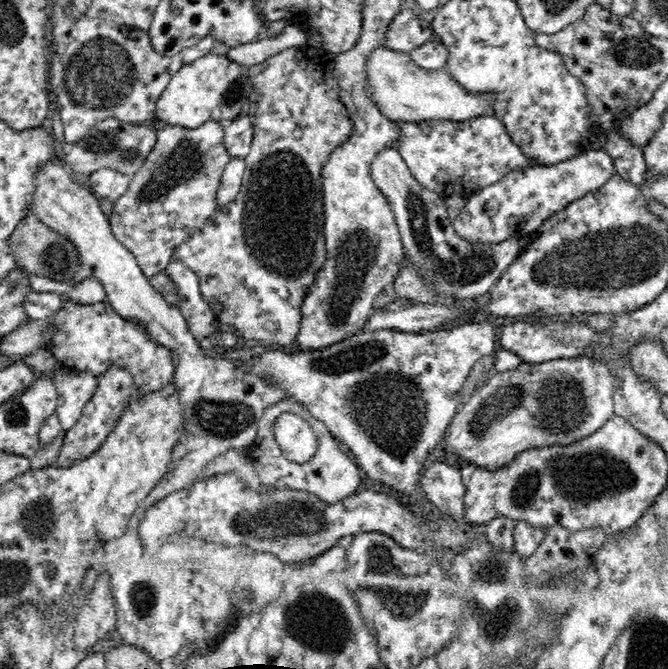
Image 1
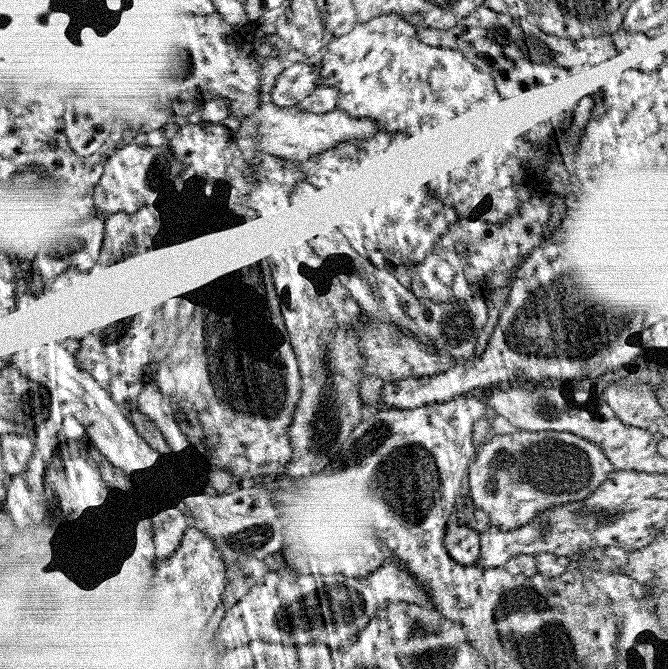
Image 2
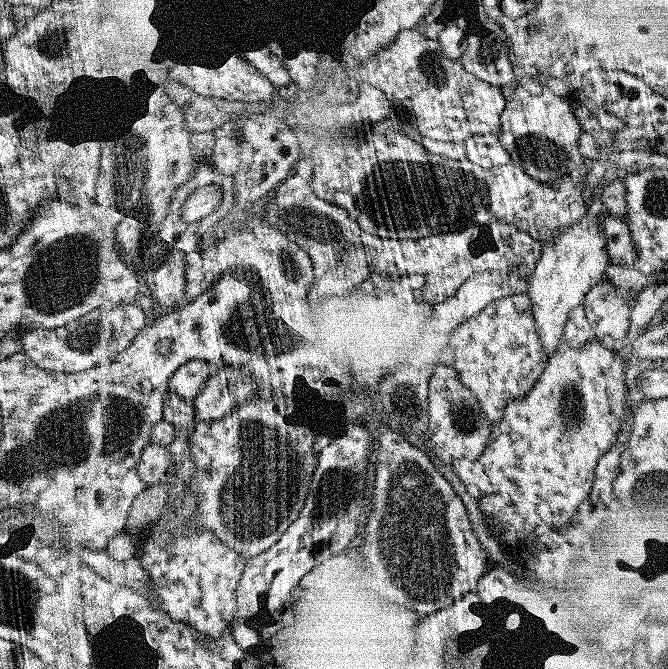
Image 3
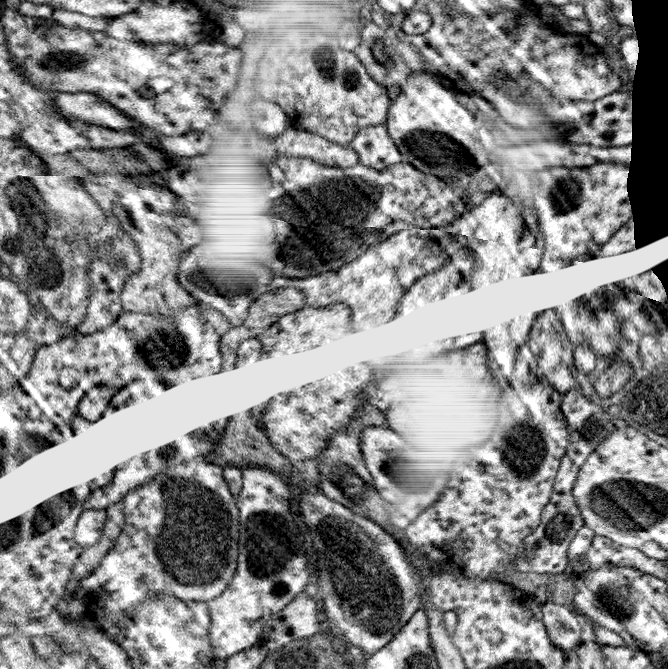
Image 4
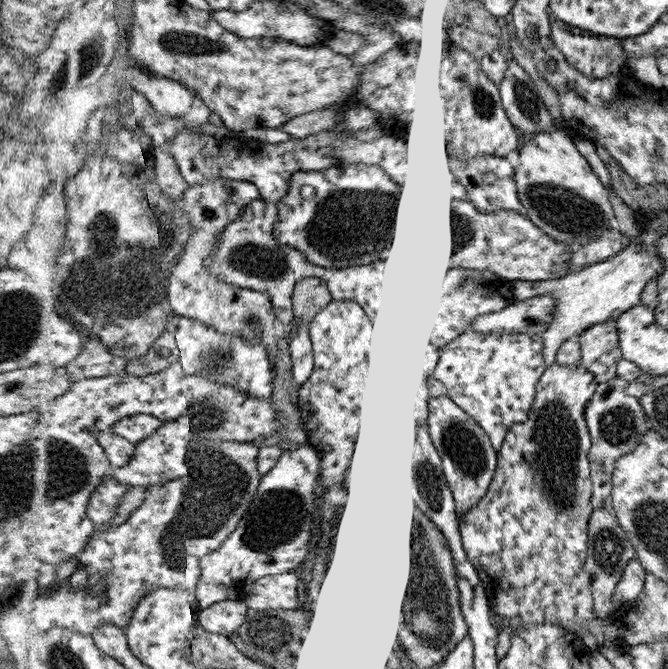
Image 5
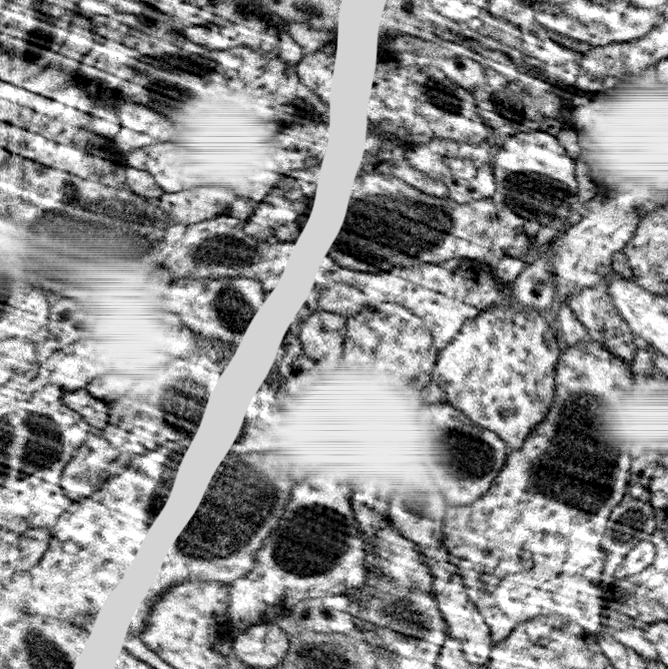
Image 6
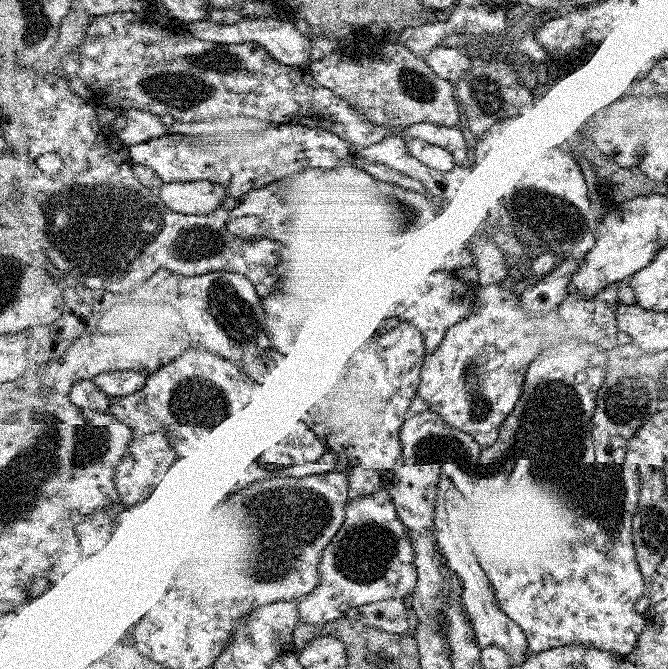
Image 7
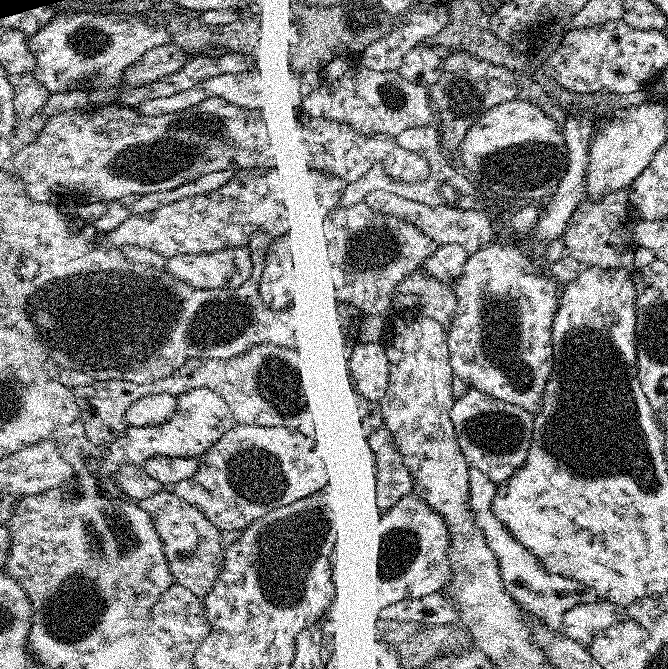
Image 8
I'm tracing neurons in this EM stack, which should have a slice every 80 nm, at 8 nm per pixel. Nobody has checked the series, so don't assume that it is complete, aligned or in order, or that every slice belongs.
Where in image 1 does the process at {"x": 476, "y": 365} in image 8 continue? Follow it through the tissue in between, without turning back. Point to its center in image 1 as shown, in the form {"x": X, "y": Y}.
{"x": 455, "y": 158}

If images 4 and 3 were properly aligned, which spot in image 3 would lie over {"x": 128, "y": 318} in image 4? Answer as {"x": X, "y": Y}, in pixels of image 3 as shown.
{"x": 227, "y": 284}

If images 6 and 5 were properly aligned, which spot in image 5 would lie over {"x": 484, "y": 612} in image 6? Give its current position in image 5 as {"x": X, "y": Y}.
{"x": 491, "y": 620}

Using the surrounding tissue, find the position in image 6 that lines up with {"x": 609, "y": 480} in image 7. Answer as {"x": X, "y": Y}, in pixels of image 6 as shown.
{"x": 597, "y": 486}

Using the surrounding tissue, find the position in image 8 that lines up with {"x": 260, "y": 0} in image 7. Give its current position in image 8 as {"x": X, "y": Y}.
{"x": 210, "y": 57}

